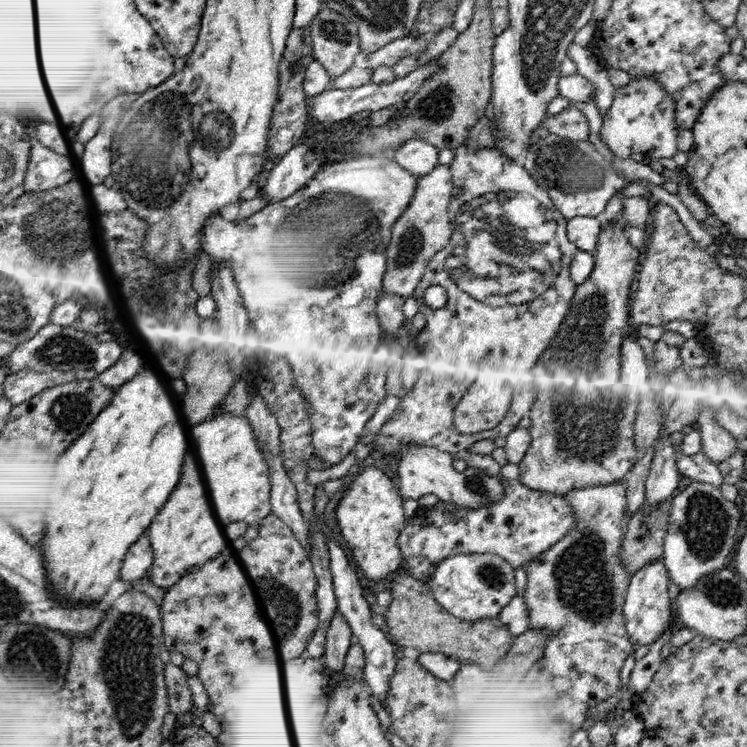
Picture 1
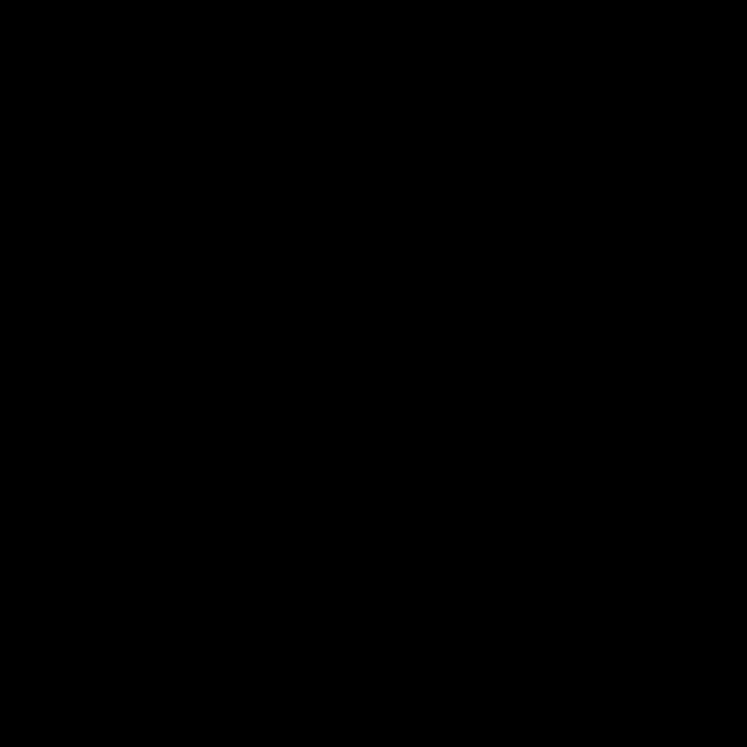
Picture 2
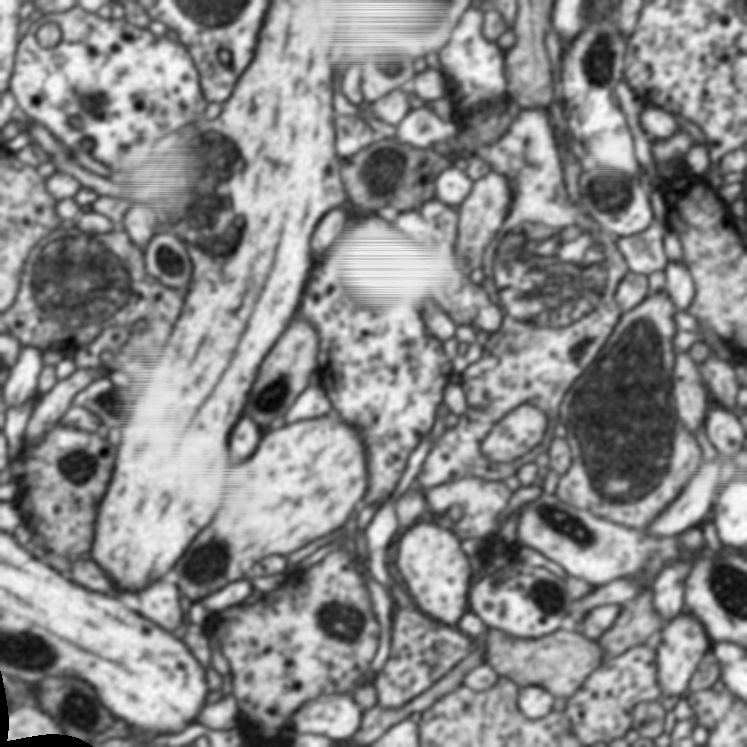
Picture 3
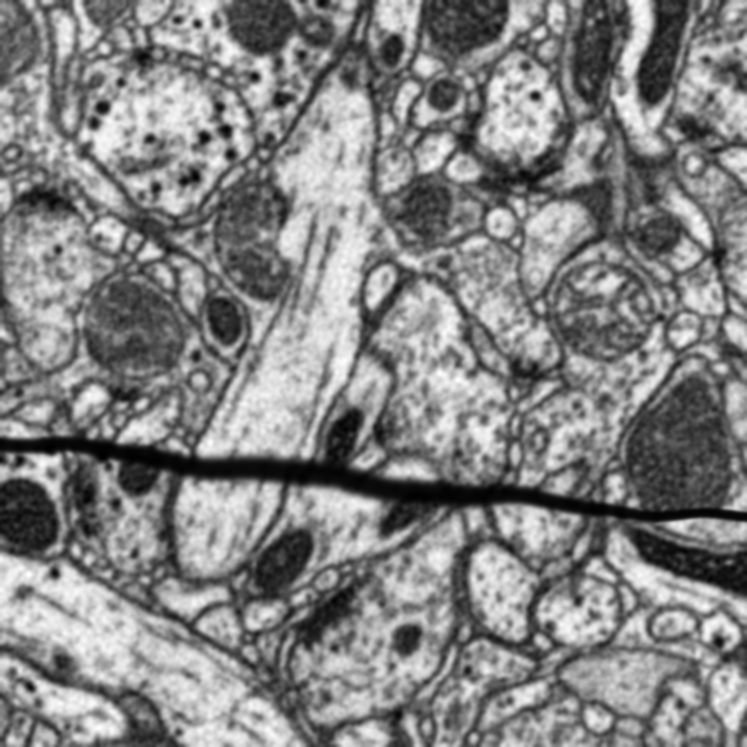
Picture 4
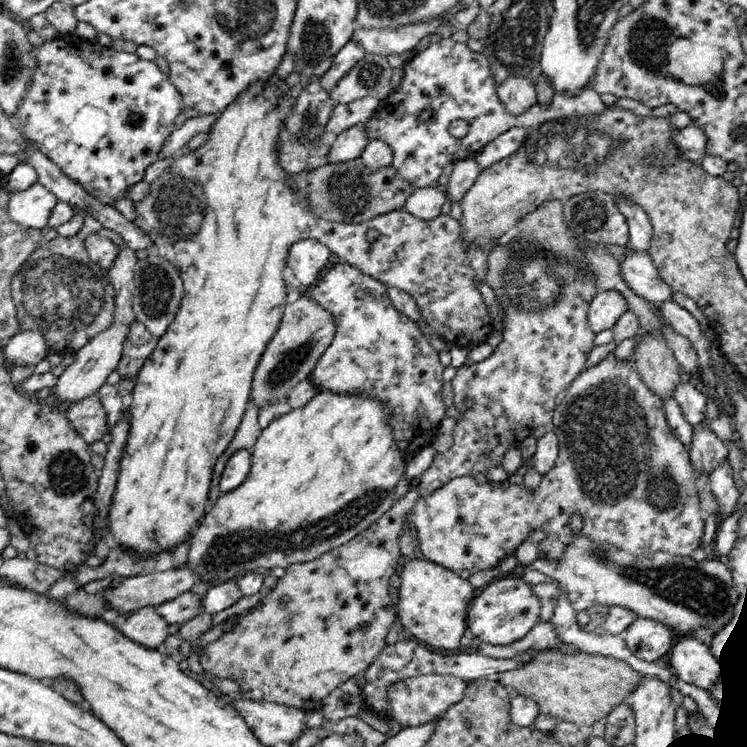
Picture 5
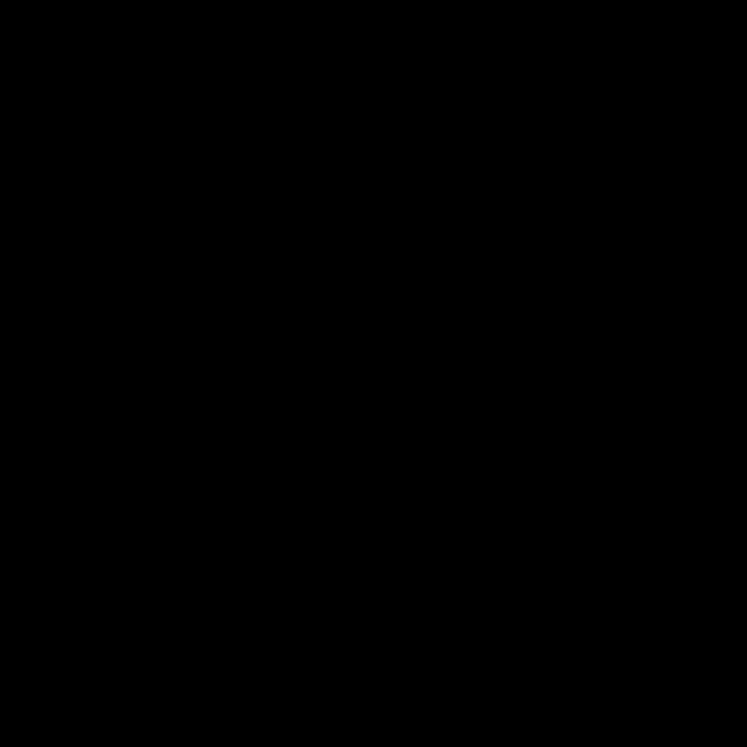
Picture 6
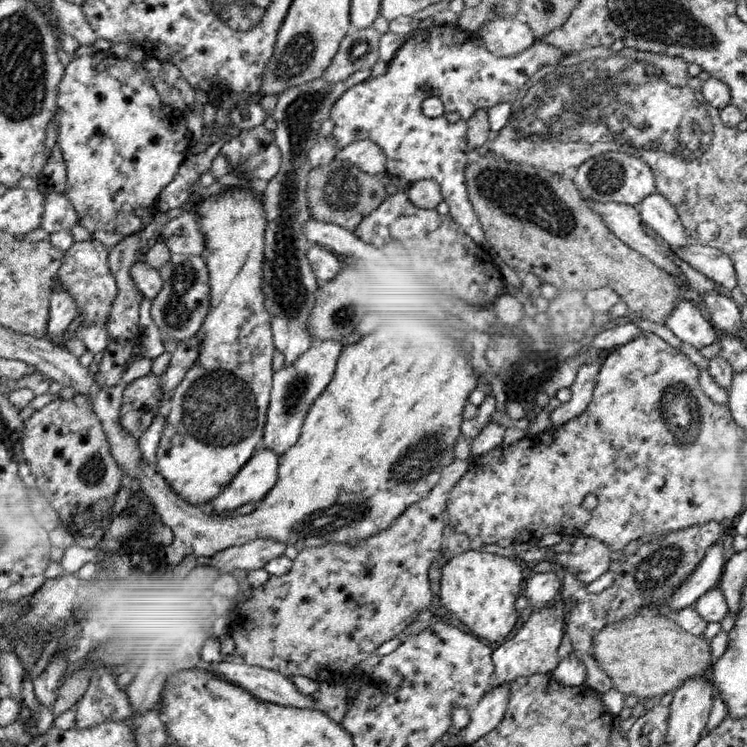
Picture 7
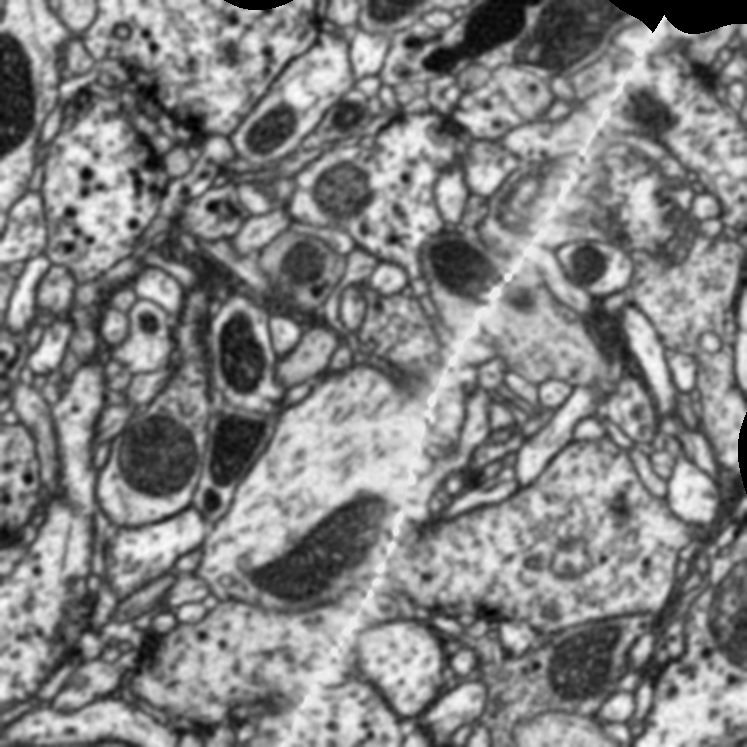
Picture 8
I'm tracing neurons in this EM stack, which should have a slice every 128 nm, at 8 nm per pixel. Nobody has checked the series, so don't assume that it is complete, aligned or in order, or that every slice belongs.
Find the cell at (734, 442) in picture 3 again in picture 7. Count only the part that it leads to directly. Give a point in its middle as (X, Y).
(686, 322)

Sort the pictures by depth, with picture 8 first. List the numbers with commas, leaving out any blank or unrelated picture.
8, 7, 5, 4, 3, 1

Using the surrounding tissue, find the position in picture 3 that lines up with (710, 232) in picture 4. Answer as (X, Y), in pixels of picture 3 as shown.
(656, 195)

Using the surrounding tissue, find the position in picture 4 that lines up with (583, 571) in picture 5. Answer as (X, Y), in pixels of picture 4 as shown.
(657, 570)

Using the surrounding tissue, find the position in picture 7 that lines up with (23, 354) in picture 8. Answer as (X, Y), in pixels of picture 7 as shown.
(71, 329)

